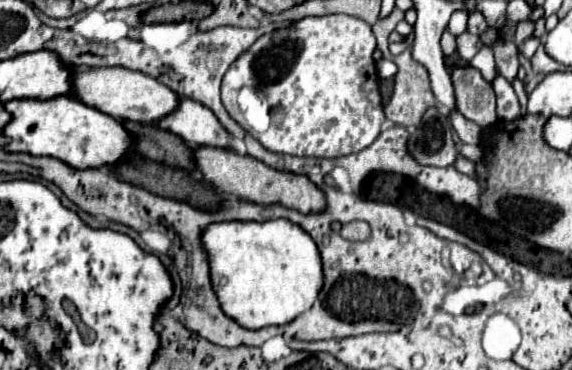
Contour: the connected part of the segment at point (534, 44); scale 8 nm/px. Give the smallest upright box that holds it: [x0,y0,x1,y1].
[518,36,543,60]

